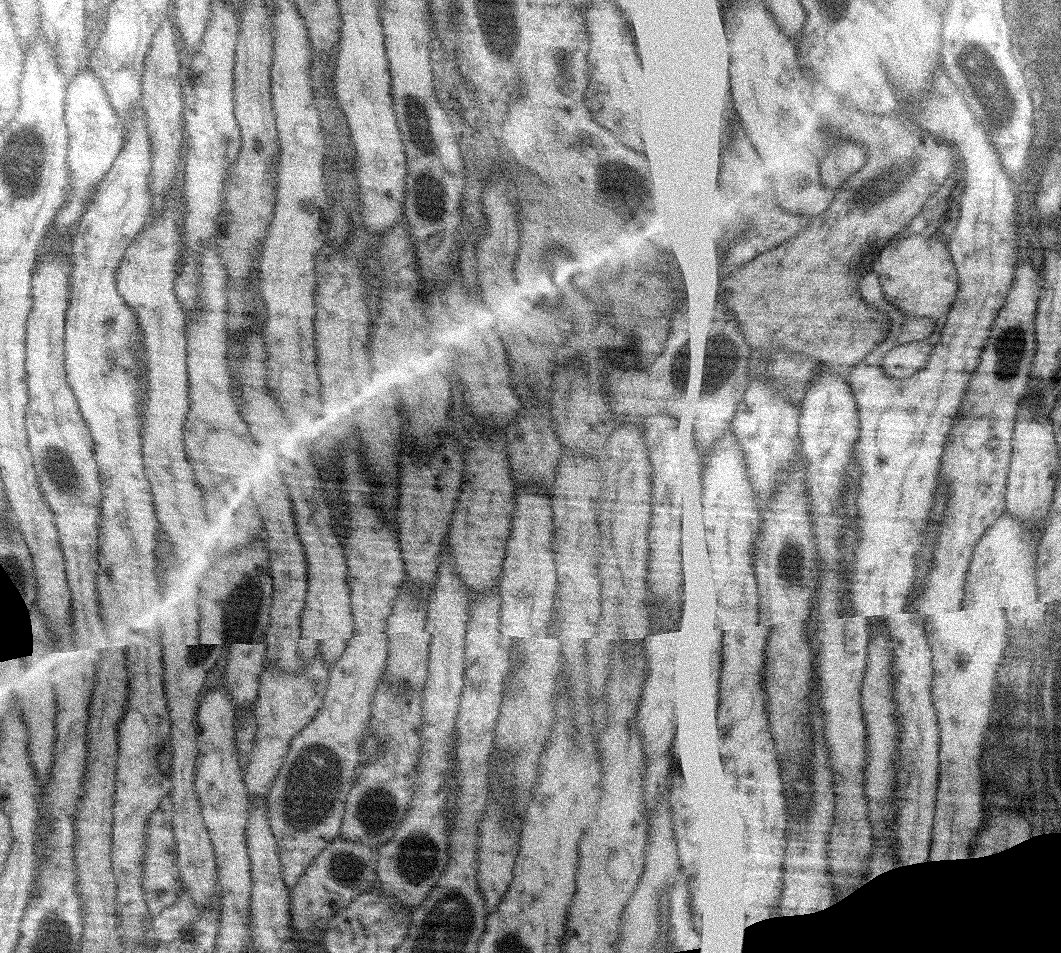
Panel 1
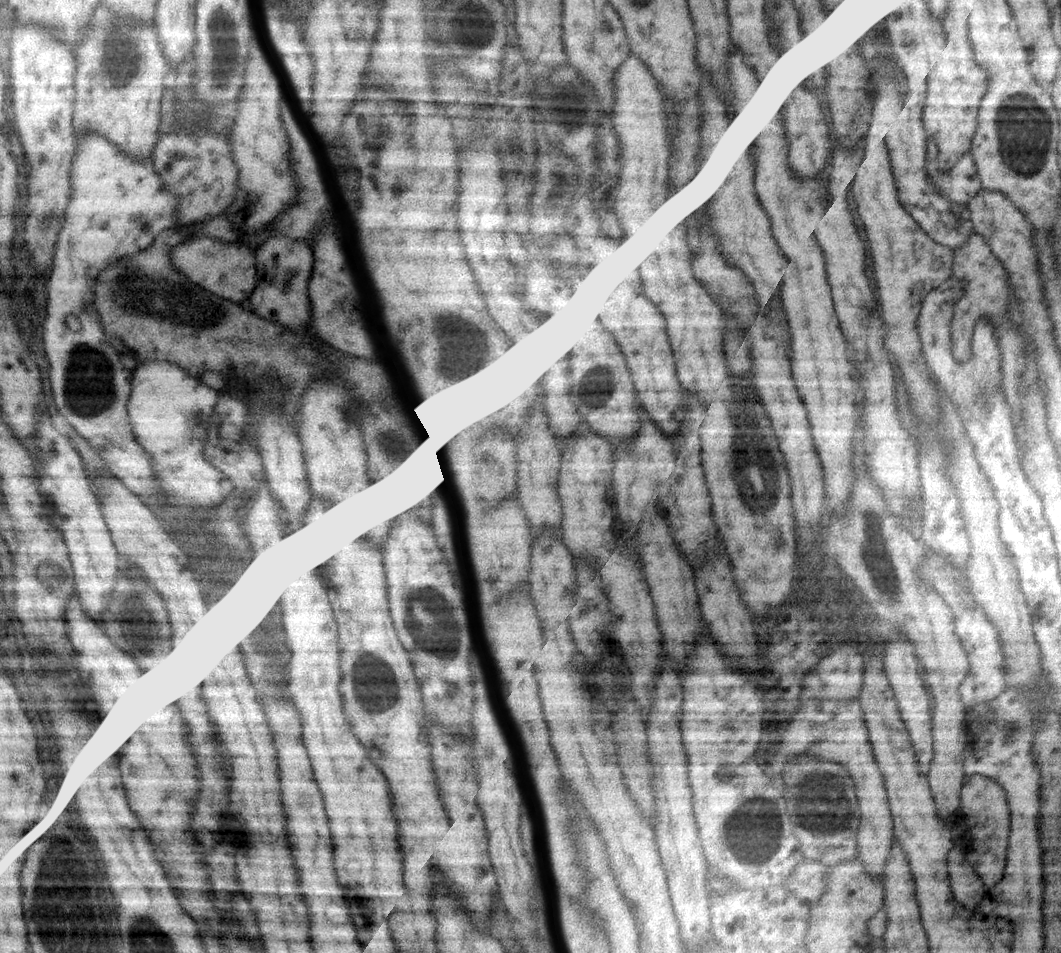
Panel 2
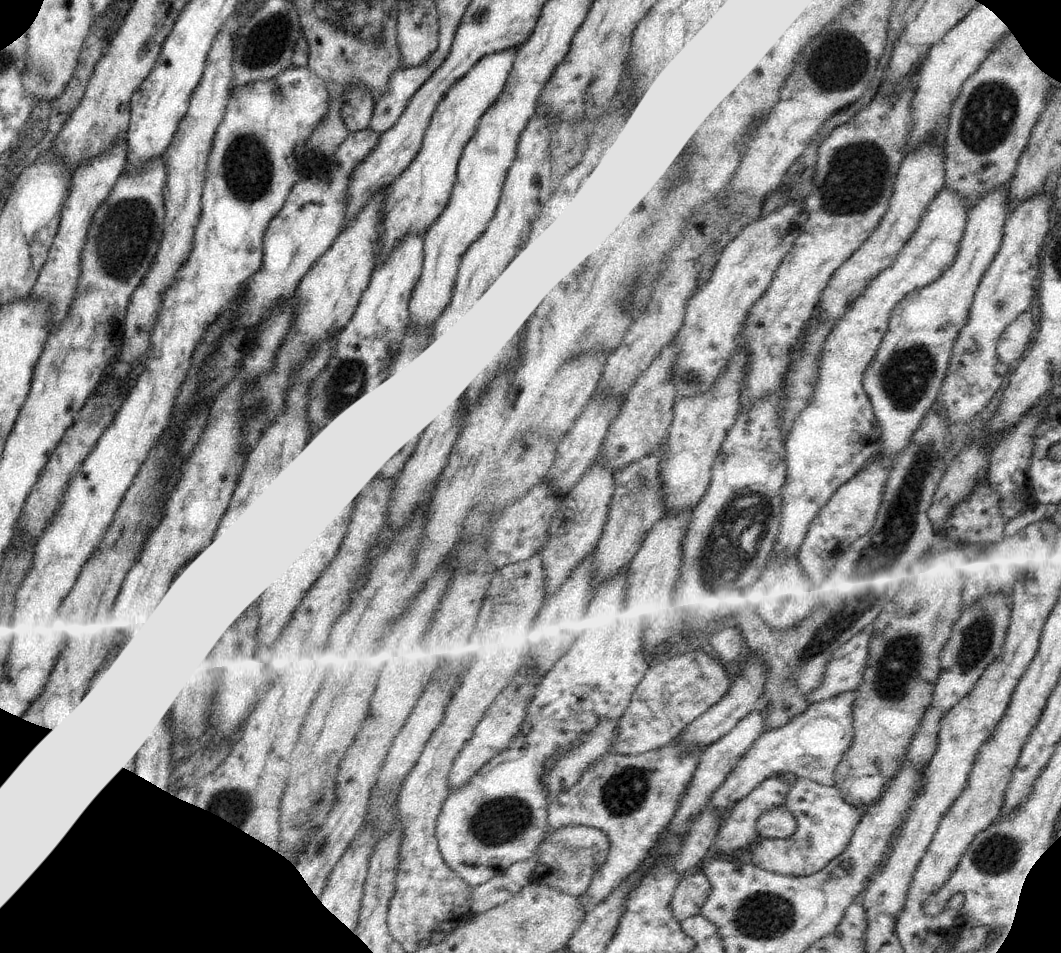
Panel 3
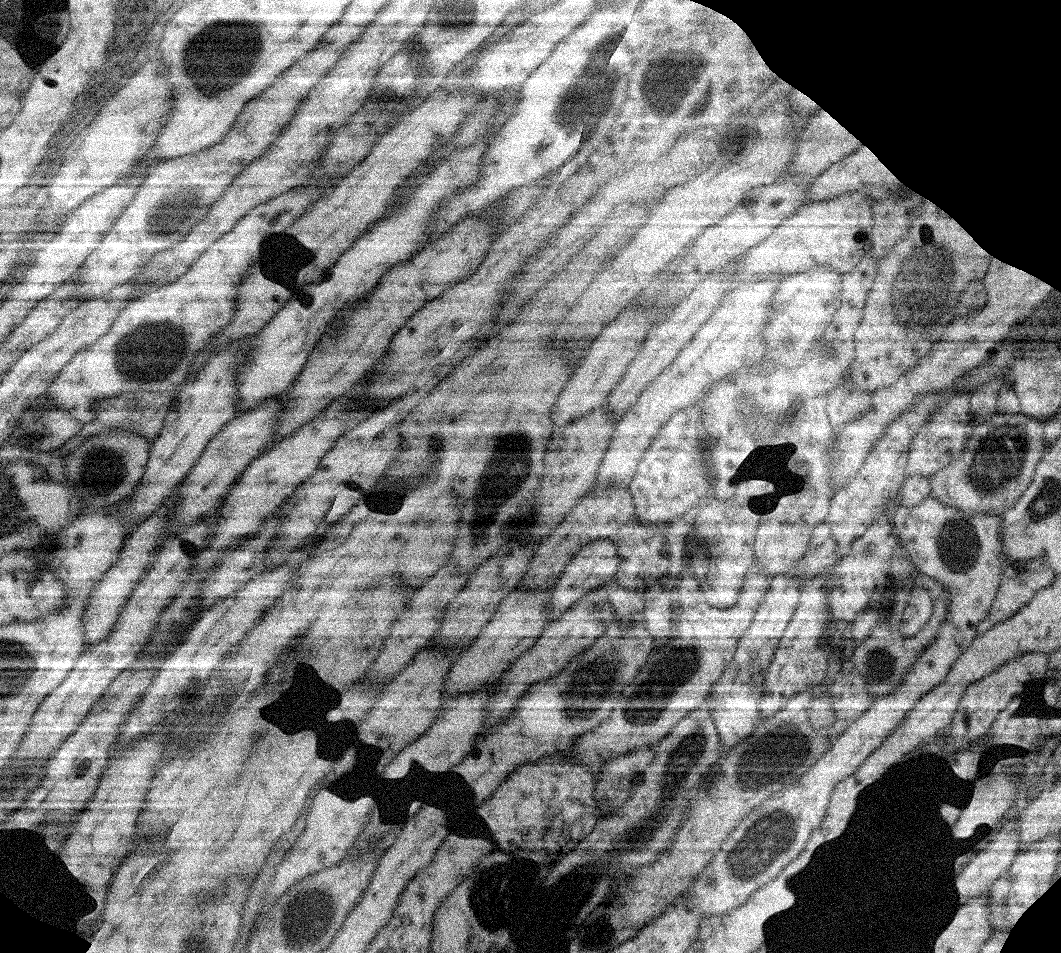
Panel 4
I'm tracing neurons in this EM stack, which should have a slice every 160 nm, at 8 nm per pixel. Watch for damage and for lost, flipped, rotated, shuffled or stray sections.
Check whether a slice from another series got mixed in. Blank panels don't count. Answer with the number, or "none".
none

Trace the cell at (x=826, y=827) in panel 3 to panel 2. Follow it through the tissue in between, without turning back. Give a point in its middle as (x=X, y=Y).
(x=988, y=682)

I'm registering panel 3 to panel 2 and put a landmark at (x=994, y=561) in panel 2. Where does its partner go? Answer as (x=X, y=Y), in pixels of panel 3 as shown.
(x=869, y=771)

